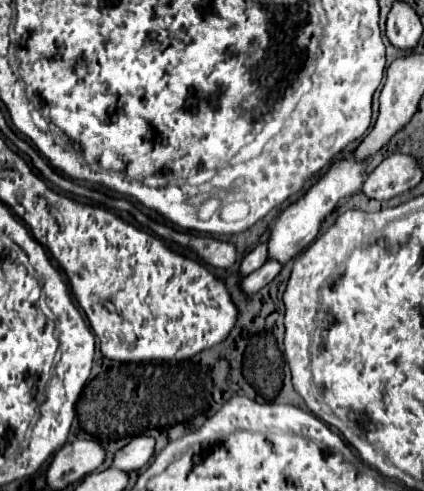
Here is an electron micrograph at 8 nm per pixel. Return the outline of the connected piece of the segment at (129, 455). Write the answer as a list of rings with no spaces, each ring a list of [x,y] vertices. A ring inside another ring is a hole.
[[[136,436],[130,440],[128,446],[124,446],[116,454],[112,466],[132,472],[132,470],[146,466],[152,456],[154,456],[154,438],[152,436]]]

